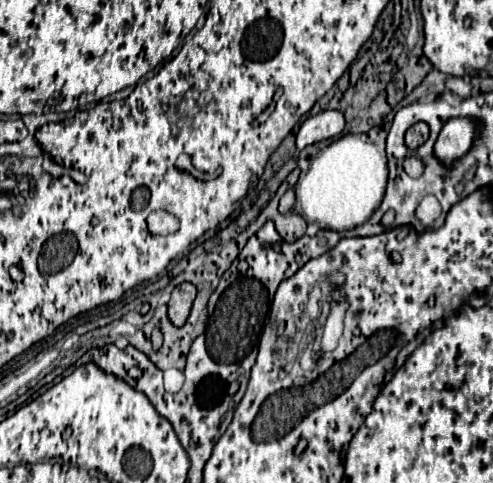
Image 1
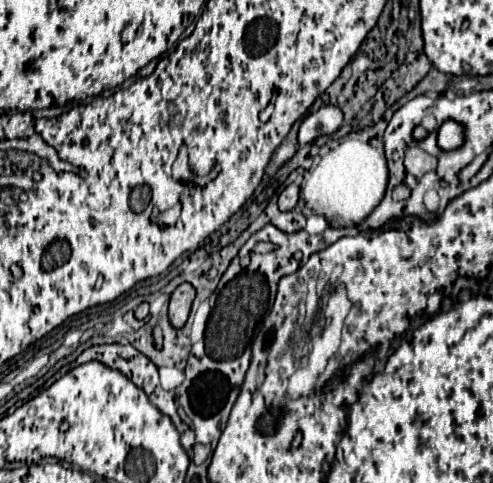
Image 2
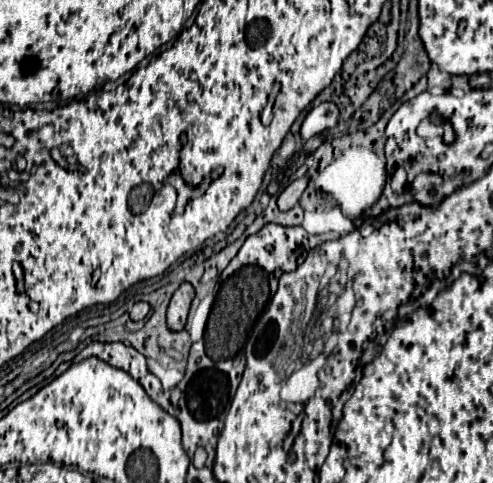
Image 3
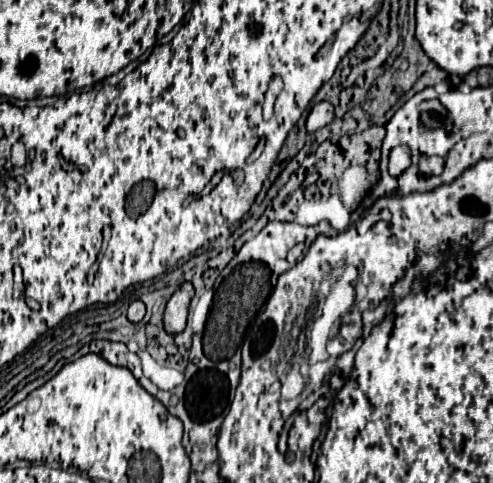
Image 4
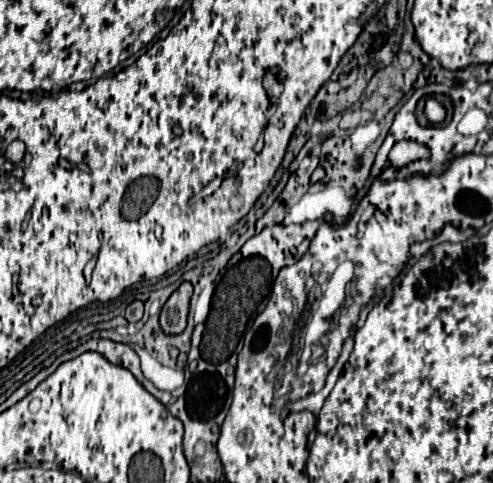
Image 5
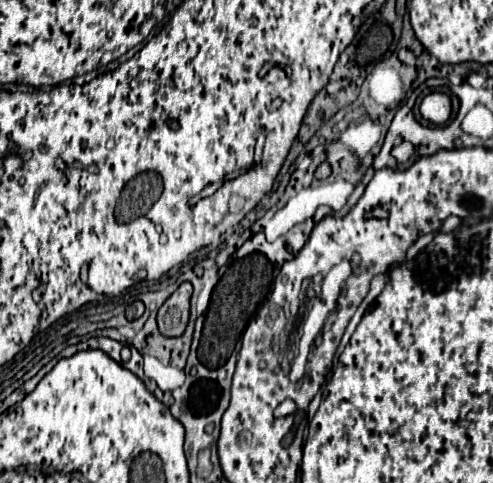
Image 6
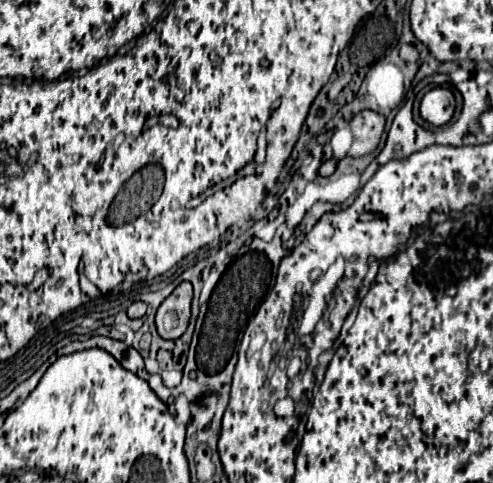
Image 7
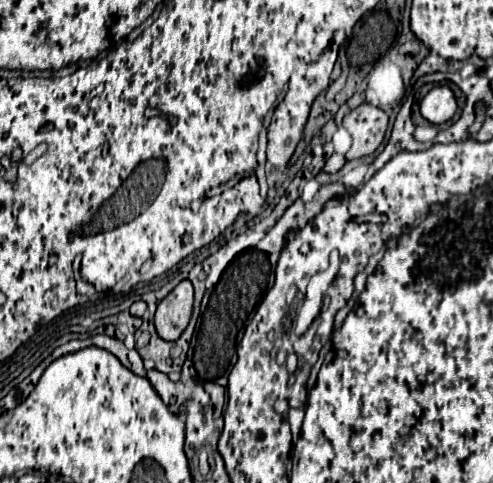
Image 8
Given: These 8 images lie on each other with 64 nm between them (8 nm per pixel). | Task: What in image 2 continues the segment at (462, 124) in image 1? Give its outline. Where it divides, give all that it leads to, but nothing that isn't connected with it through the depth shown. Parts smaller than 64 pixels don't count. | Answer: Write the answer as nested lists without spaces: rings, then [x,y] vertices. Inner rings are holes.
[[[454,120],[444,122],[438,130],[438,146],[444,150],[456,150],[460,144],[464,144],[464,126]]]

